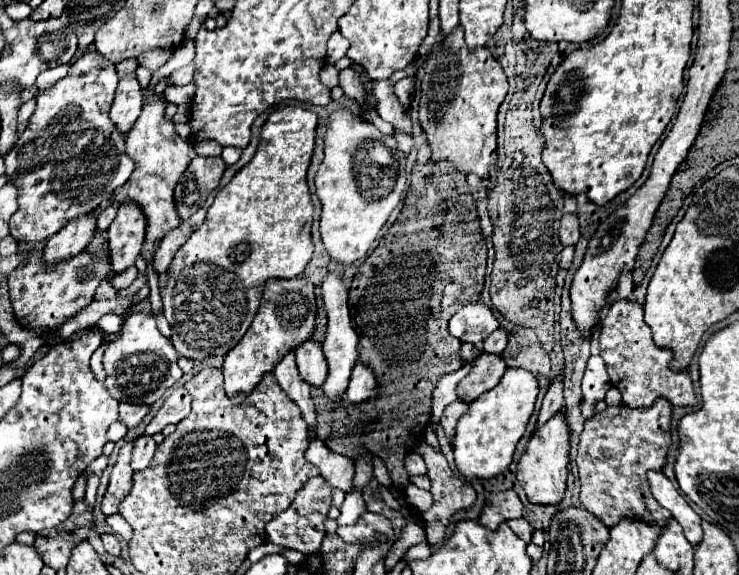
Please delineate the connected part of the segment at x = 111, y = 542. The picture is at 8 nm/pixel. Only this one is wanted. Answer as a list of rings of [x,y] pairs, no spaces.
[[[101,534],[101,540],[103,540],[103,546],[105,546],[105,550],[107,550],[109,554],[119,556],[119,552],[121,552],[121,544],[119,544],[117,536],[113,536],[113,534]]]

